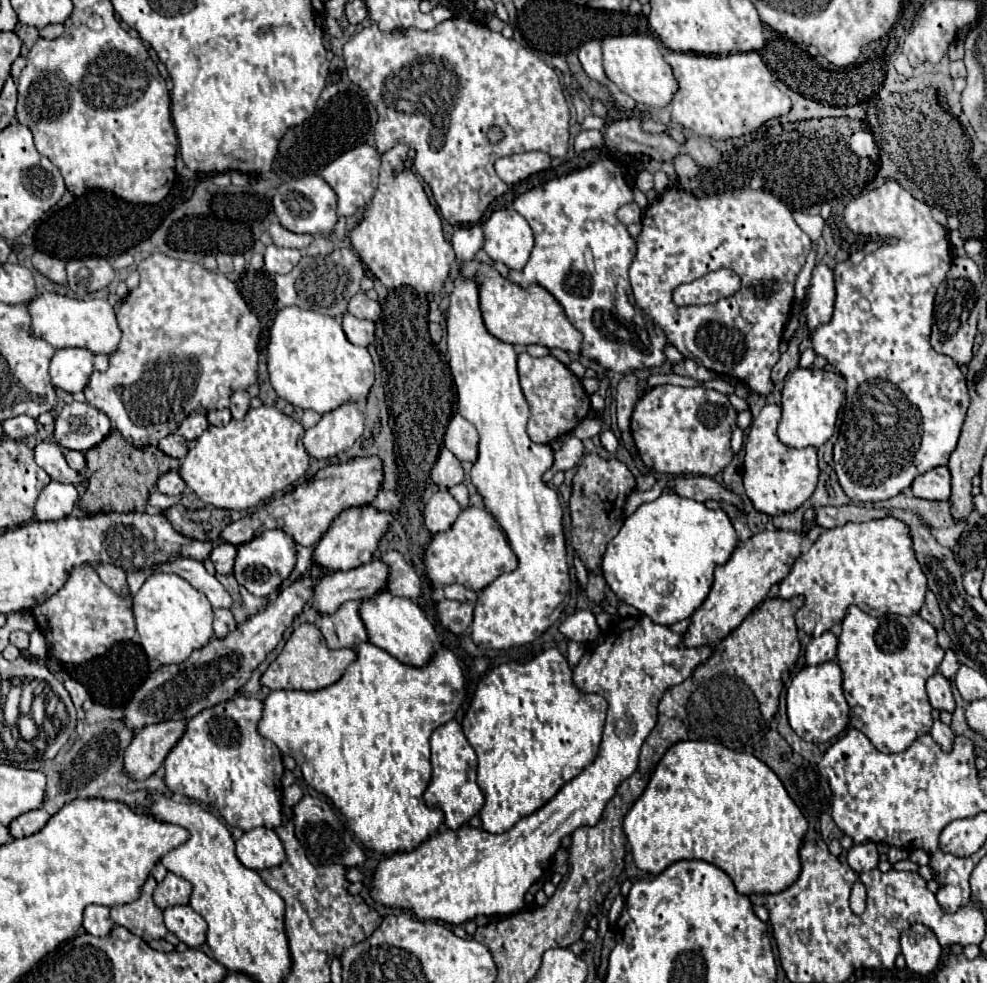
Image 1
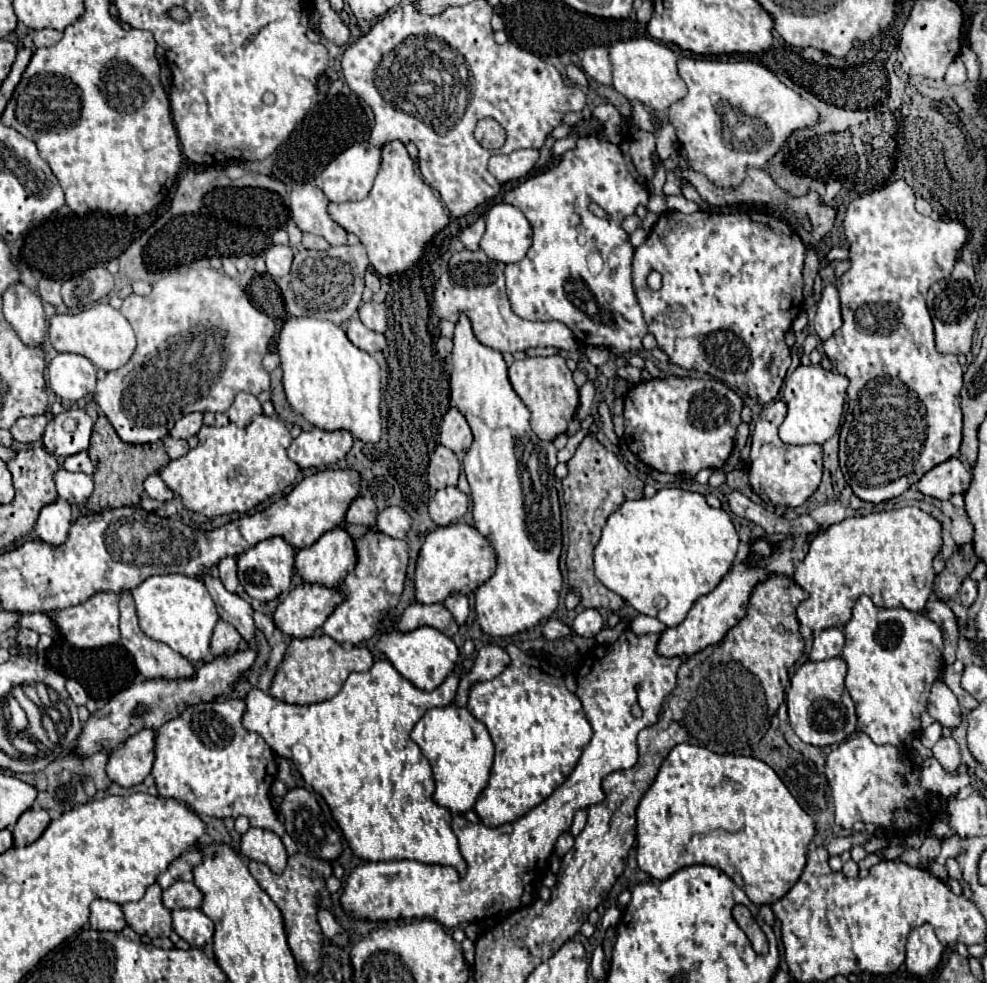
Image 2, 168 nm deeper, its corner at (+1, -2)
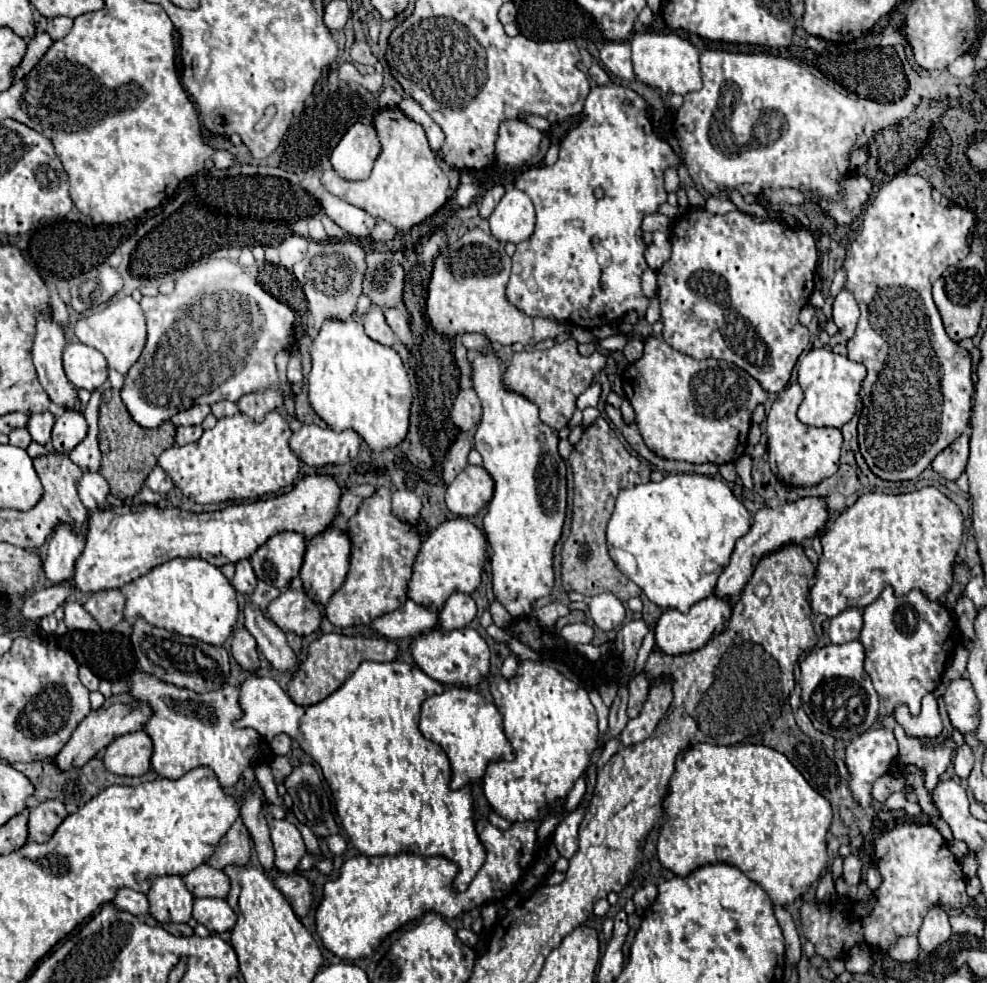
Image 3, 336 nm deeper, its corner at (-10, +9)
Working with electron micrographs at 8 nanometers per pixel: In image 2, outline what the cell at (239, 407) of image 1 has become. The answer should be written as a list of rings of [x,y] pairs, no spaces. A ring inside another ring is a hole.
[[[238,393],[232,407],[226,411],[226,415],[230,417],[232,423],[236,423],[238,427],[246,427],[250,425],[254,415],[262,413],[262,405],[258,401],[258,397],[250,395],[250,393]]]

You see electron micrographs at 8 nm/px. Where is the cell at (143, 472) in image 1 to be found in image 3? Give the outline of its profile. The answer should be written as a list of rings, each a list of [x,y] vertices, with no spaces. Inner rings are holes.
[[[105,390],[103,402],[99,408],[99,448],[103,454],[103,462],[99,474],[109,482],[109,492],[121,500],[133,498],[141,486],[145,484],[149,472],[157,466],[161,452],[175,444],[175,426],[167,420],[155,430],[141,428],[129,416],[125,404],[119,398],[117,390]]]

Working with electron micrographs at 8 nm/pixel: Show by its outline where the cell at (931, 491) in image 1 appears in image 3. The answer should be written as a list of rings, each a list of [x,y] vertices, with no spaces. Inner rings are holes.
[[[969,432],[961,434],[951,446],[947,446],[937,458],[933,460],[933,468],[937,474],[941,474],[945,480],[957,480],[967,466],[969,458]]]

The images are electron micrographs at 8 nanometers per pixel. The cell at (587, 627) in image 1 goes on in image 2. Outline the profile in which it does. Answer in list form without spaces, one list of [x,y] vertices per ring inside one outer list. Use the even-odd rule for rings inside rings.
[[[584,609],[582,613],[576,615],[572,629],[580,635],[580,637],[594,637],[602,631],[604,627],[604,619],[598,613],[598,609]]]

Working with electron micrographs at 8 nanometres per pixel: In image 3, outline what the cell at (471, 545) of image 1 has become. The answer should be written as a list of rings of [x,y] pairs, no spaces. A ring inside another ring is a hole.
[[[465,518],[447,520],[439,524],[423,542],[413,564],[407,596],[429,610],[439,610],[453,592],[471,594],[479,586],[487,560],[489,556],[485,534]]]

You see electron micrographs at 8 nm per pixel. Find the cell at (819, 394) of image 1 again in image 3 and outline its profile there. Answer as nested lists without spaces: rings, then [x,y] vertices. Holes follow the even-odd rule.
[[[813,348],[799,362],[799,386],[805,394],[797,410],[799,422],[813,428],[841,428],[843,424],[847,424],[855,414],[863,378],[865,378],[863,364],[851,362],[849,358],[825,348]]]

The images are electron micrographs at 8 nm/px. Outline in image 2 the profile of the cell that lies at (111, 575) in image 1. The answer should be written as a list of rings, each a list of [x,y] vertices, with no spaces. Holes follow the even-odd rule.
[[[120,593],[120,641],[126,647],[126,651],[132,655],[132,661],[144,679],[172,681],[172,679],[190,679],[196,675],[196,665],[192,661],[188,661],[186,657],[182,657],[176,651],[172,651],[166,643],[154,641],[140,631],[136,609],[134,609],[134,599],[130,593]]]

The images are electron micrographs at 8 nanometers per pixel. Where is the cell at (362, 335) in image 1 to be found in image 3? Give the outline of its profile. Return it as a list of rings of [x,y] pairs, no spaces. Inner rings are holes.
[[[371,306],[371,310],[367,314],[363,314],[363,326],[365,326],[365,332],[371,340],[375,340],[379,344],[385,344],[385,346],[393,346],[395,334],[387,326],[379,306]]]

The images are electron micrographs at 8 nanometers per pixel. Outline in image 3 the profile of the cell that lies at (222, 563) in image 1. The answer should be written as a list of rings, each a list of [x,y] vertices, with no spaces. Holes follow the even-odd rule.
[[[241,560],[235,564],[235,576],[231,580],[233,588],[241,594],[251,594],[255,584],[257,584],[257,578],[253,574],[253,568],[251,568],[251,562],[249,560]]]

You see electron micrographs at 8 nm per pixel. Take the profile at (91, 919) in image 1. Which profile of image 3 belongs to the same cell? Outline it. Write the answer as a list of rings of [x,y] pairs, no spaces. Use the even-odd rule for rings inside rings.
[[[119,888],[111,902],[113,902],[113,906],[117,910],[125,910],[125,912],[129,912],[133,916],[141,916],[141,914],[149,912],[149,904],[147,904],[145,894],[135,892],[131,888]]]

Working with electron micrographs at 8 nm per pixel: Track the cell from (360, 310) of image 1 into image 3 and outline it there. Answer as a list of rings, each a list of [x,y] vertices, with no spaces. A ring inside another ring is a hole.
[[[395,306],[395,308],[383,308],[385,320],[391,326],[391,330],[405,342],[411,344],[411,330],[409,330],[409,322],[407,322],[407,310],[405,306]]]

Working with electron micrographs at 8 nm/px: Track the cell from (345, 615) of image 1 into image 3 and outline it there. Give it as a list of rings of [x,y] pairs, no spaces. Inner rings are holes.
[[[377,488],[371,498],[363,500],[359,512],[349,520],[347,534],[353,542],[351,570],[325,608],[329,622],[339,628],[367,626],[381,614],[397,610],[397,606],[407,600],[413,562],[421,548],[417,530],[391,514],[391,490],[387,488]]]

